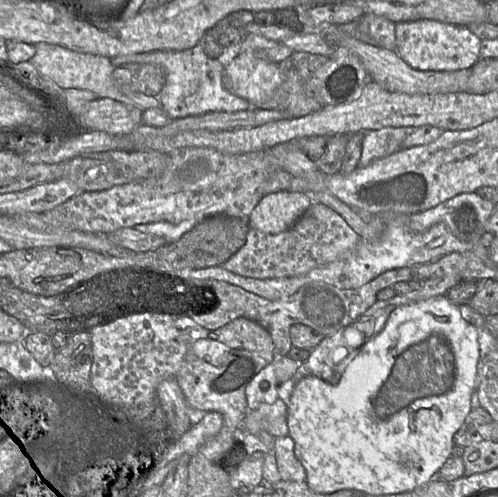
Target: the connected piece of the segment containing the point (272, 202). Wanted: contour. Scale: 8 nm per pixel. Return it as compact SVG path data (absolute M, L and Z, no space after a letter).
M276 191L263 197L249 217L250 228L268 234L278 234L291 228L312 203L312 196L304 192Z

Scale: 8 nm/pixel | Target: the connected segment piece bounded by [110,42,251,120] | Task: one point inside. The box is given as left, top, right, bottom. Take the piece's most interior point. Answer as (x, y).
(194, 86)

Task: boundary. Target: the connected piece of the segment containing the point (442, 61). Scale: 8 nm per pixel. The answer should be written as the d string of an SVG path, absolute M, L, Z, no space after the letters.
M428 19L398 22L395 36L395 51L416 70L457 71L472 67L480 59L481 39L466 26Z

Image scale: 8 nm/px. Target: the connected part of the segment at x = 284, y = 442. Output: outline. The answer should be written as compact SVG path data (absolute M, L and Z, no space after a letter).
M292 436L277 437L274 454L282 479L306 481L307 468L303 462L300 449Z

